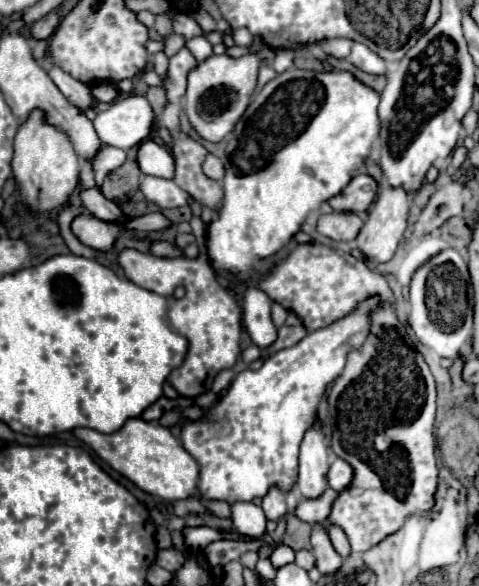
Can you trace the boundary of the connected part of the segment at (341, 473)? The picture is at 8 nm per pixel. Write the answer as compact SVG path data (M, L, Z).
M336 458L336 460L332 462L330 470L328 470L328 484L330 484L330 488L334 488L336 492L342 492L342 490L350 484L352 476L354 476L354 470L352 470L342 458Z

